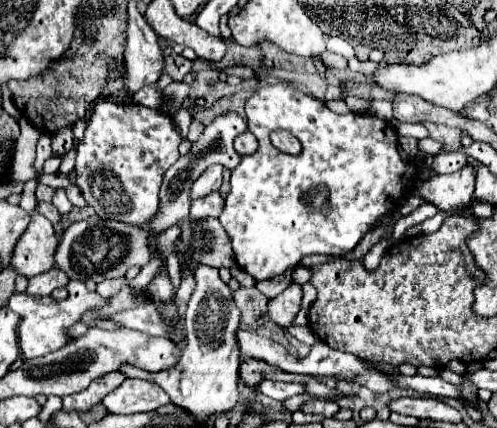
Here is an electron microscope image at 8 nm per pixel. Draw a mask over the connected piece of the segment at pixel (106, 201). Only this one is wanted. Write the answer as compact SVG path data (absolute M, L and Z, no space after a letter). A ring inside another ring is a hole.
M98 99L88 115L88 127L84 139L78 143L76 159L76 185L80 187L86 203L96 211L100 219L116 219L130 225L148 223L158 211L158 189L162 185L162 175L180 157L178 145L182 137L174 127L172 115L144 107L144 105L118 105L110 99Z

